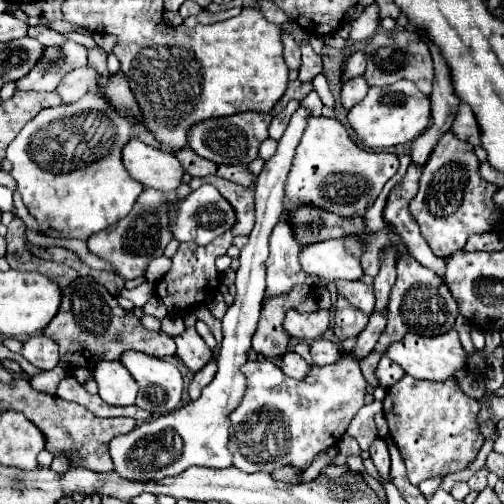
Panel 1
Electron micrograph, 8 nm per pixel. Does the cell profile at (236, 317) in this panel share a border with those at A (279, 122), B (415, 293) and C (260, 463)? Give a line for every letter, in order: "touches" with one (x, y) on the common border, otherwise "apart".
A: touches (288, 123)
B: apart
C: touches (233, 410)

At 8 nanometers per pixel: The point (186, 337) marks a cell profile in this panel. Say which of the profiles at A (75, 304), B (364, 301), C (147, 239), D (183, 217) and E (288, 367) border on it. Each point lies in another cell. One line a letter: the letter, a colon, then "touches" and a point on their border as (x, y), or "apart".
A: touches (175, 345)
B: apart
C: apart
D: apart
E: apart

